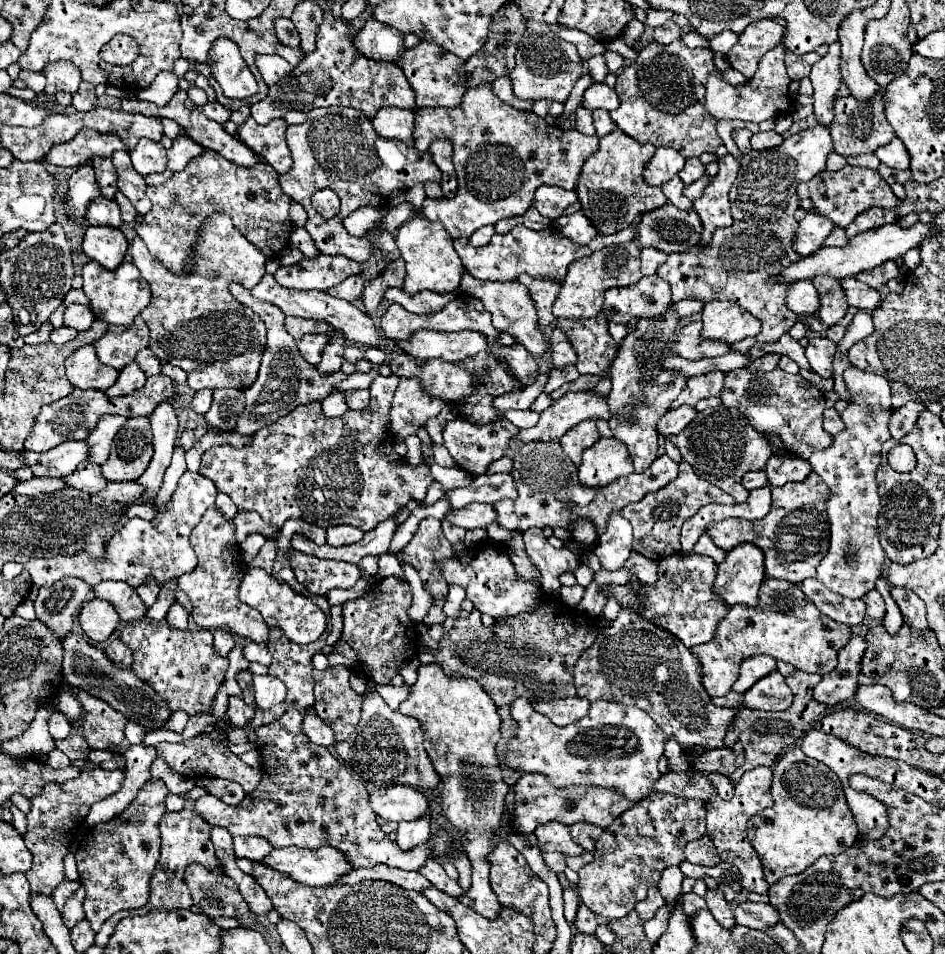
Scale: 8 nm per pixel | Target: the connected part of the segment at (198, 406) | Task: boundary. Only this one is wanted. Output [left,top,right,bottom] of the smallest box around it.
[190,389,212,415]

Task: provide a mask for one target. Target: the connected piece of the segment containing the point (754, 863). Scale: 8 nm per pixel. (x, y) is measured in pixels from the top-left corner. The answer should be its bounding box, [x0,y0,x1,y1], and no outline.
[706,767,774,893]

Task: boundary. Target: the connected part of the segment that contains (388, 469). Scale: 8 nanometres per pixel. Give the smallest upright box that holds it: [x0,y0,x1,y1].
[200,377,432,531]

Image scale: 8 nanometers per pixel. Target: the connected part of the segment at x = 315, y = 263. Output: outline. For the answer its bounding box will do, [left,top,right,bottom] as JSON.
[276,255,360,291]

